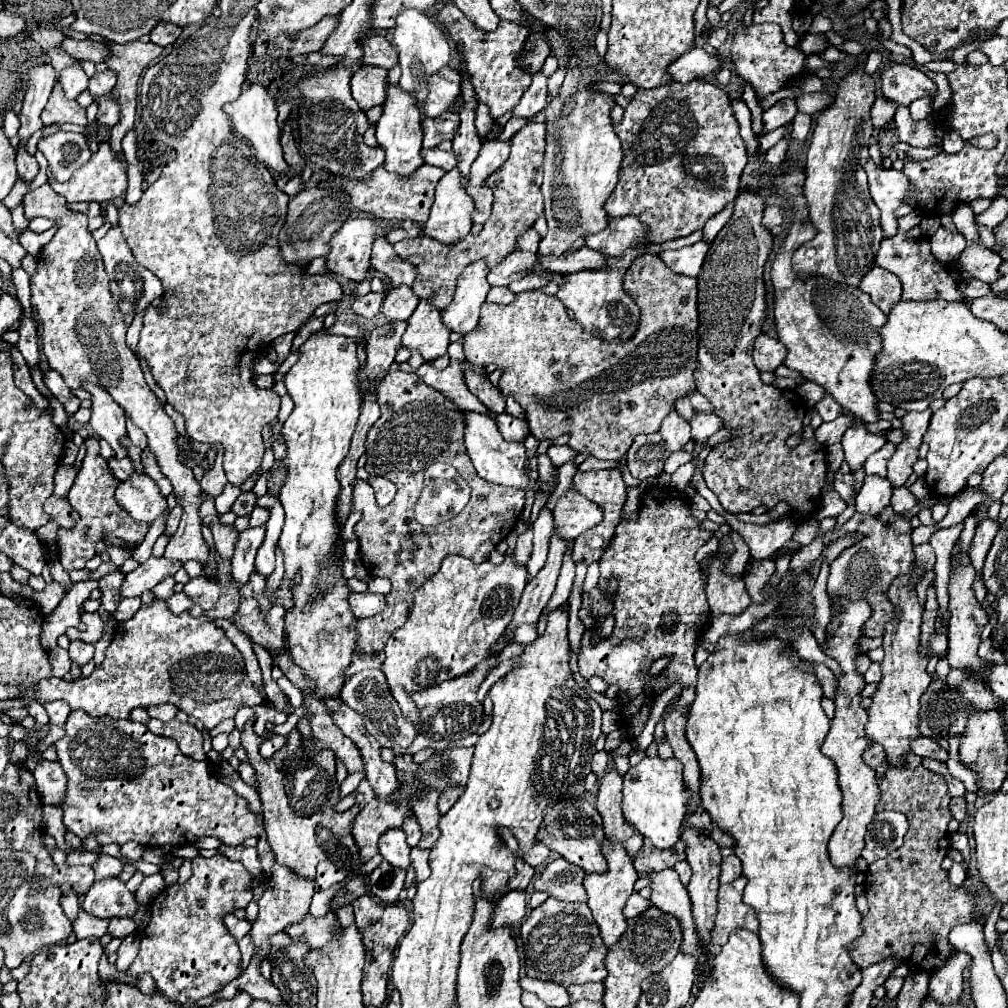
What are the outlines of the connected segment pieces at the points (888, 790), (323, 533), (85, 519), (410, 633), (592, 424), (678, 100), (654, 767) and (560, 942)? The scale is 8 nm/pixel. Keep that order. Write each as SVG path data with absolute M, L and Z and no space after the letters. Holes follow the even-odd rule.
M881 745L867 747L863 761L877 773L881 789L877 811L903 813L909 821L909 831L897 851L871 863L867 869L865 893L869 913L861 921L863 935L849 945L851 959L859 965L859 969L865 969L893 957L911 971L935 973L955 955L955 949L947 941L949 931L955 925L971 923L981 915L979 895L963 885L953 885L947 871L941 867L949 851L947 825L953 819L945 777L925 769L921 757L915 753L905 759L905 767L891 767Z
M325 331L313 333L301 347L299 347L299 361L289 369L285 375L285 387L289 395L295 401L295 409L289 415L289 419L283 425L285 443L287 443L287 473L279 491L281 505L285 509L285 525L279 539L279 549L283 553L285 563L285 581L293 581L295 575L301 577L299 585L293 585L293 607L285 613L285 633L287 633L287 653L291 661L301 667L303 675L315 683L315 689L303 691L303 709L309 711L305 717L311 725L313 737L301 739L303 749L309 755L317 755L321 749L333 749L335 759L341 761L347 769L347 773L365 773L361 751L349 737L343 735L343 731L335 725L331 719L331 711L327 709L325 701L335 699L337 703L345 703L341 699L341 689L345 685L345 671L351 665L351 657L357 647L357 617L349 609L349 595L351 589L347 587L347 577L343 575L343 551L341 551L341 527L337 521L337 499L341 485L337 481L337 467L345 459L345 453L349 451L349 443L357 425L357 419L361 415L361 385L359 385L359 361L357 361L357 341L343 337L343 335L329 335Z
M87 437L87 455L83 459L83 465L75 477L75 483L69 491L69 503L75 507L75 511L79 511L81 519L73 529L59 529L59 551L61 551L61 565L65 571L75 571L75 569L83 569L85 563L95 557L95 543L103 541L107 535L115 535L117 539L121 539L127 545L137 546L143 537L147 535L147 527L145 523L133 523L133 519L129 519L129 513L115 501L115 489L119 487L119 479L113 477L113 473L109 471L107 461L101 457L99 453L99 439L97 437Z
M513 531L506 537L508 549L505 553L505 561L501 565L477 565L469 561L467 557L445 557L441 563L441 569L417 591L407 623L389 637L385 645L387 659L381 669L407 721L414 725L419 723L419 713L412 700L412 693L443 683L445 679L463 675L475 665L487 661L491 655L491 647L497 643L507 623L513 619L513 611L517 609L521 591L527 585L527 565L519 565L513 555L517 537L518 535Z
M659 255L637 257L625 273L625 291L637 299L641 307L641 327L629 343L605 343L597 335L589 335L575 321L567 317L563 303L556 296L541 291L523 291L509 305L485 303L481 307L481 319L473 335L463 337L465 357L463 371L473 365L475 371L483 371L485 365L493 363L503 371L499 381L501 393L513 393L515 401L523 407L531 435L539 441L569 435L569 447L579 453L593 455L597 459L617 461L631 447L637 435L657 433L661 419L673 411L675 401L689 397L695 387L693 371L697 369L697 343L699 343L699 311L697 311L697 281L687 275L673 273ZM585 433L585 445L577 443L577 437Z
M695 79L685 85L675 81L653 89L639 89L629 101L623 119L613 127L623 145L623 161L617 187L605 203L605 211L609 217L637 215L649 225L649 239L653 243L665 243L703 229L711 217L737 197L739 177L747 165L747 151L729 95L717 85Z
M643 757L643 761L637 763L635 767L631 767L631 769L625 773L625 777L623 777L623 815L625 815L625 821L627 821L635 831L639 831L645 839L651 839L651 843L653 843L655 847L659 847L659 849L669 849L669 847L673 847L673 845L679 841L679 827L681 827L681 823L683 823L683 819L685 819L685 783L681 783L681 771L683 771L683 767L681 767L681 763L679 763L677 759L667 759L667 761L663 761L663 759L659 759L659 757Z
M549 897L523 921L521 941L525 949L527 977L553 981L563 987L569 987L571 983L603 981L607 977L603 965L607 947L601 943L597 923L593 923L591 911L585 903L563 903Z

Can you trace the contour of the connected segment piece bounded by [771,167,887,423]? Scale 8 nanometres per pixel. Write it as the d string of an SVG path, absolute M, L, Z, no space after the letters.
M787 167L783 175L775 177L773 183L795 209L795 219L789 227L785 241L771 267L771 281L775 289L775 325L779 341L789 349L785 365L797 369L805 379L821 385L829 395L835 397L841 407L851 411L863 423L877 423L881 411L877 409L877 397L873 393L873 371L875 355L881 353L879 329L887 323L887 315L857 287L839 285L825 277L805 277L793 273L791 257L793 251L815 235L813 227L803 227L801 221L807 217L803 201L803 169Z

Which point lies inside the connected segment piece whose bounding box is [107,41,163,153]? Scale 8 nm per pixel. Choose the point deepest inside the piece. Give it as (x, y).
(129, 61)

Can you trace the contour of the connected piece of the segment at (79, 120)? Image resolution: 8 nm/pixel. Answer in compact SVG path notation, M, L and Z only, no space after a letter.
M60 83L54 86L49 103L47 103L45 111L41 113L41 121L43 121L43 125L53 125L53 123L75 123L81 127L87 125L85 109L81 109L77 105L77 101L65 99Z

